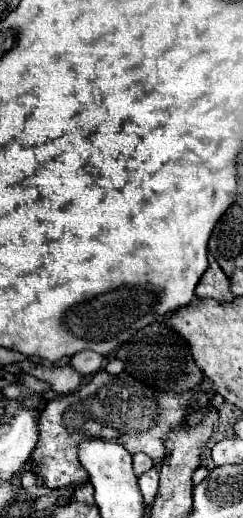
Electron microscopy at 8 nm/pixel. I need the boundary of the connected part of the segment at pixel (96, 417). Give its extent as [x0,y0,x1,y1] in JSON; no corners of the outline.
[30,371,218,489]

